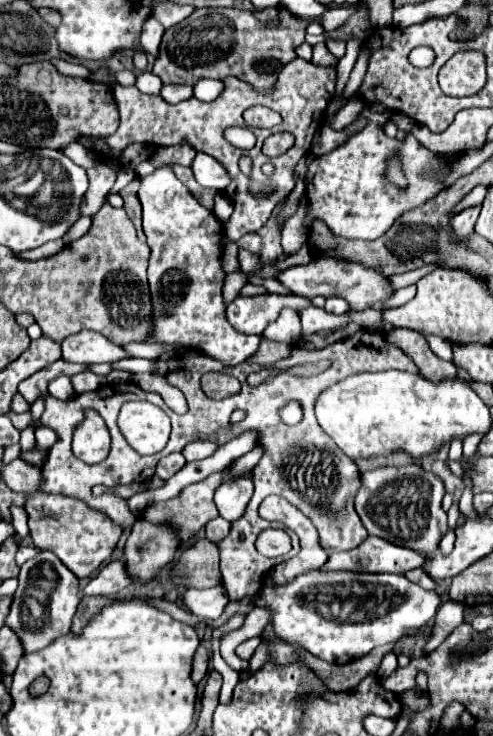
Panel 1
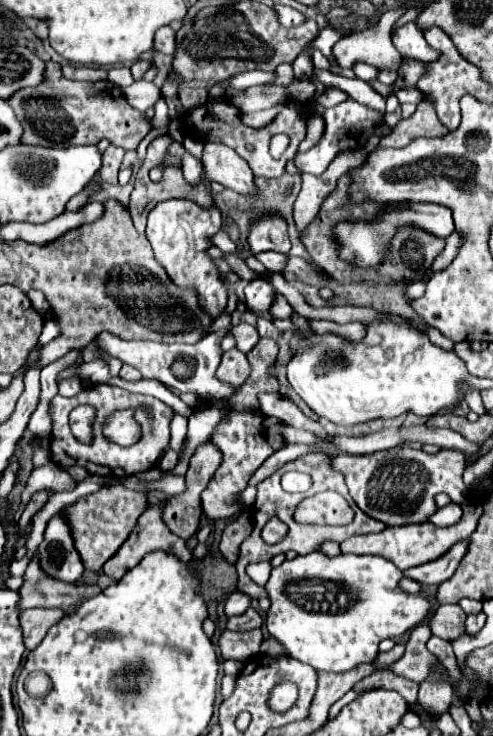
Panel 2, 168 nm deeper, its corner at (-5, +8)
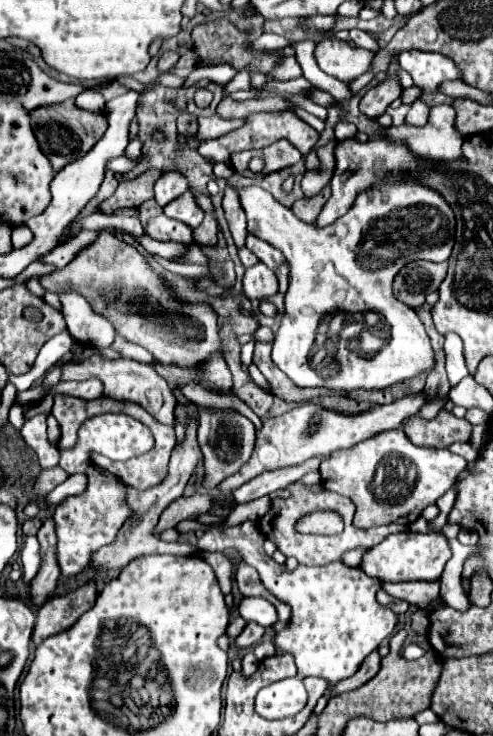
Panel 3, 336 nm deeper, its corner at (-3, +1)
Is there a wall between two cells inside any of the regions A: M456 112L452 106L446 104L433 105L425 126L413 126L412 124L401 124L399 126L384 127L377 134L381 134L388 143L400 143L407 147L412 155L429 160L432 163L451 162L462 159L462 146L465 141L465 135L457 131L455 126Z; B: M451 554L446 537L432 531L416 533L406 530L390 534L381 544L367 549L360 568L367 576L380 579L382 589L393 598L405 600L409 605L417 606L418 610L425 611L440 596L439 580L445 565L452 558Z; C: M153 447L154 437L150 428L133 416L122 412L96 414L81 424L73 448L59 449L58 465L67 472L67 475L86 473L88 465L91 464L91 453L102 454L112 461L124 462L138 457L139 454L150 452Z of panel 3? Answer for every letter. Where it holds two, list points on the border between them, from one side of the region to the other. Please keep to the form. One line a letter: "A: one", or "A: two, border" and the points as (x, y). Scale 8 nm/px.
A: one
B: two, border (438, 581), (412, 580), (382, 583)
C: one

